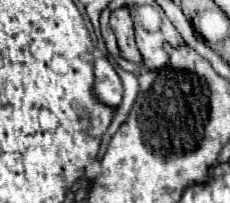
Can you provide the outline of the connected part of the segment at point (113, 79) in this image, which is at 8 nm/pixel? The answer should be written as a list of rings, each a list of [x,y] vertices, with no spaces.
[[[100,56],[94,64],[96,96],[108,106],[120,106],[122,102],[122,80],[106,56]]]

